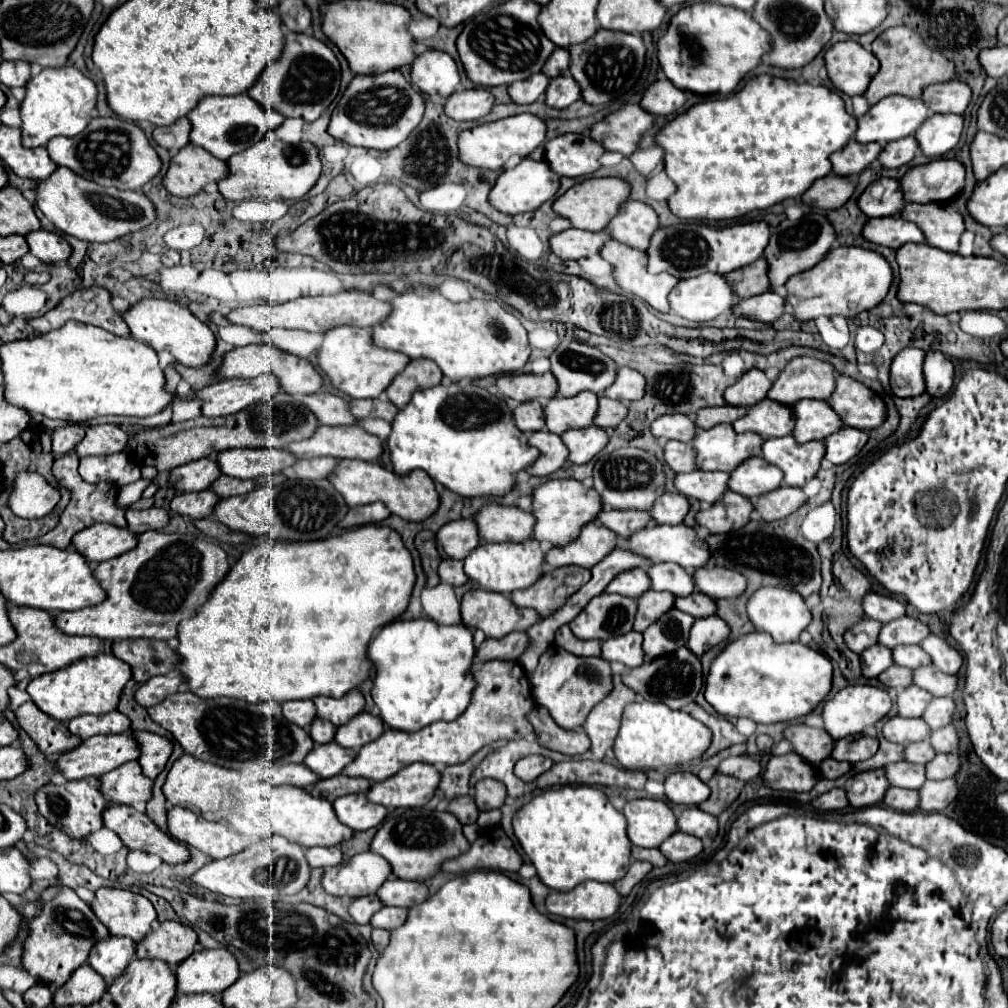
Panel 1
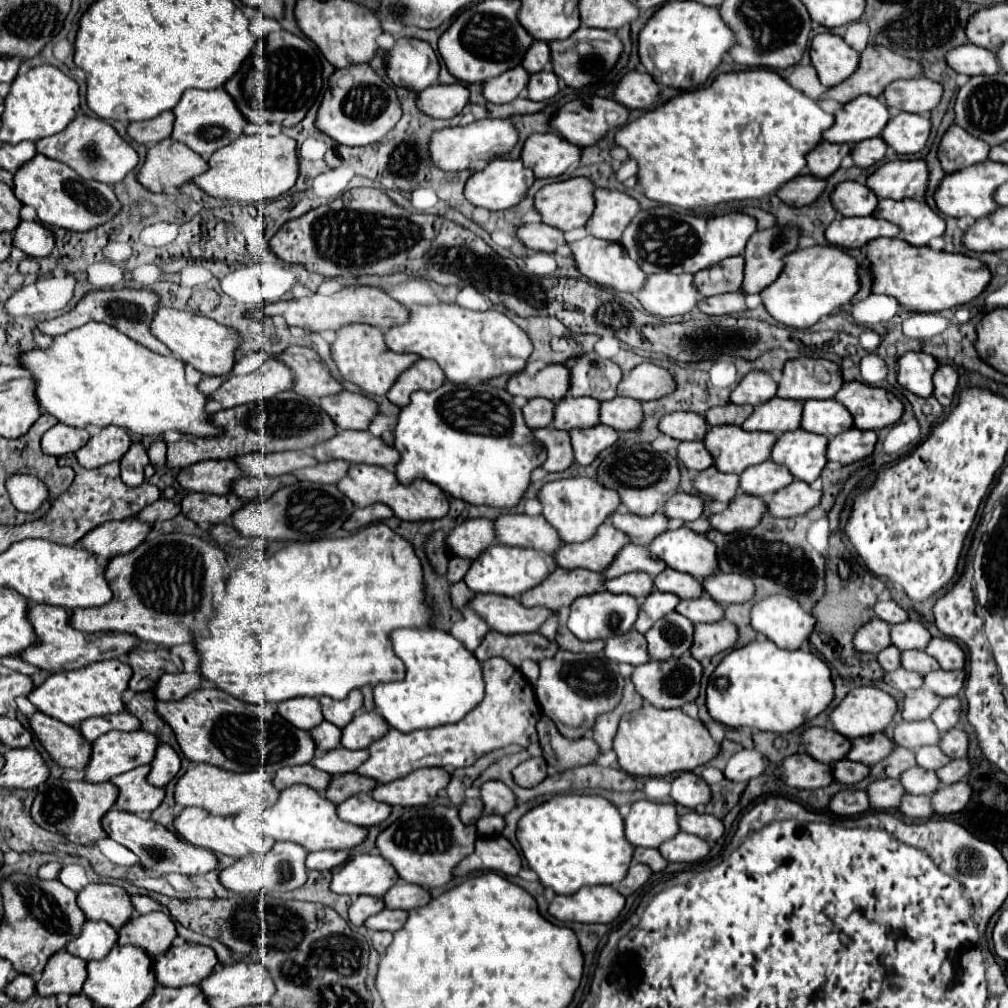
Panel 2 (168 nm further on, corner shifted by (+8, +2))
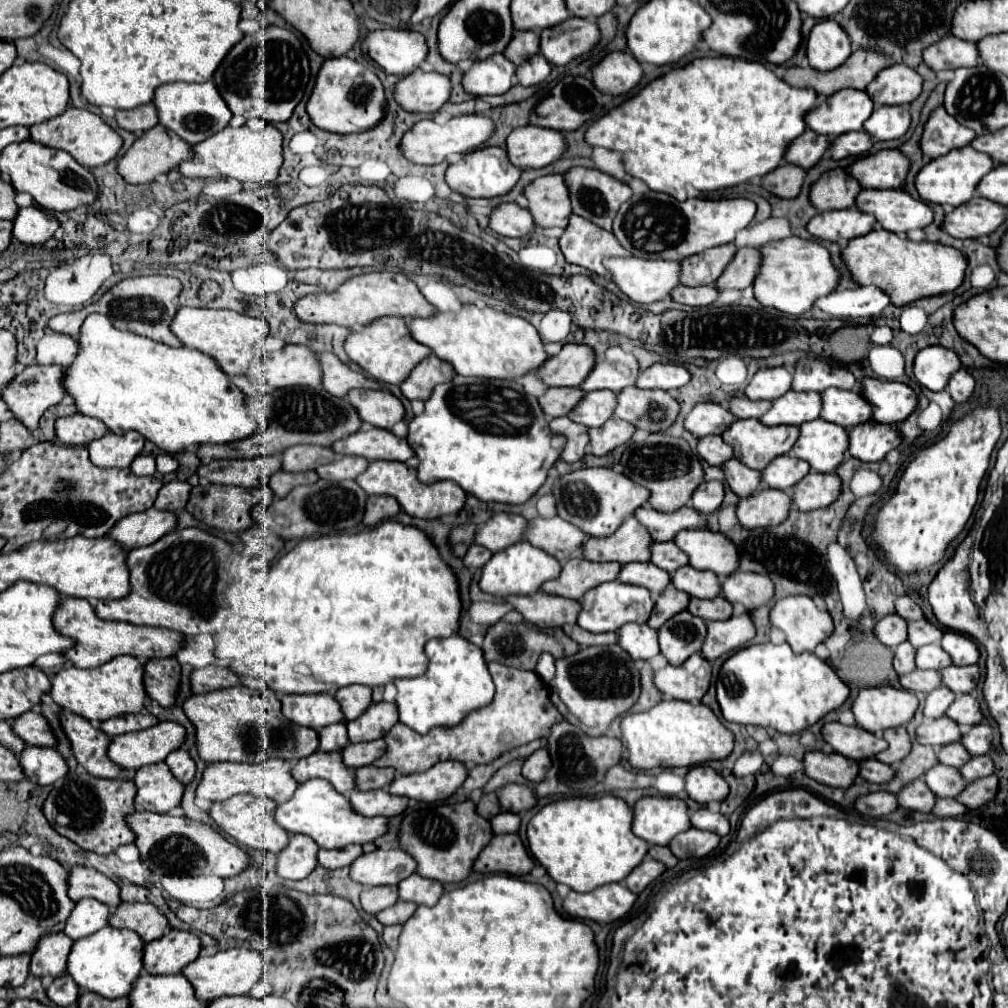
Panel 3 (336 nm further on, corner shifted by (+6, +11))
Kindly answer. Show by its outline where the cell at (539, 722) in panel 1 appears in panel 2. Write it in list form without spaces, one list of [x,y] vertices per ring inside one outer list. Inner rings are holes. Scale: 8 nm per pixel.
[[[541,717],[537,723],[539,743],[543,749],[543,759],[555,769],[571,769],[577,765],[591,763],[599,755],[599,747],[593,739],[567,739],[563,737],[549,717]]]

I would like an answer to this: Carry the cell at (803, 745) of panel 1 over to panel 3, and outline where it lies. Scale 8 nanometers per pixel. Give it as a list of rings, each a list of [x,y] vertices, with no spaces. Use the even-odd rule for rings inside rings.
[[[839,722],[823,726],[823,738],[833,746],[835,752],[853,758],[857,762],[869,760],[875,754],[887,750],[887,742],[859,726],[843,726]]]

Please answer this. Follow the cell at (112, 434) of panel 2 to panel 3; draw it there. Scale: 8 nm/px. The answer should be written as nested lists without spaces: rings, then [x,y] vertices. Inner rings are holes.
[[[107,432],[103,438],[93,440],[87,448],[91,462],[99,468],[129,468],[141,454],[143,444],[145,440],[137,432],[127,432],[127,436]]]

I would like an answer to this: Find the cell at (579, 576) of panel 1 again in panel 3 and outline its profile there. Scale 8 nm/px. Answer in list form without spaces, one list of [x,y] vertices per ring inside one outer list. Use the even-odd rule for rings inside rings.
[[[579,556],[579,558],[569,560],[563,566],[559,578],[545,582],[543,592],[563,596],[563,598],[573,598],[573,600],[583,600],[585,592],[589,592],[591,588],[603,582],[617,580],[619,572],[621,572],[621,564],[617,562],[599,564],[599,562],[591,562]]]

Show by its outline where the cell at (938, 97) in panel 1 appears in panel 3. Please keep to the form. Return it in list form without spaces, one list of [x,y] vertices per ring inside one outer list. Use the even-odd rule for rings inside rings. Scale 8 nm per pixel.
[[[893,64],[883,68],[875,80],[865,88],[875,106],[883,104],[909,104],[921,94],[921,76],[911,72],[905,64]]]

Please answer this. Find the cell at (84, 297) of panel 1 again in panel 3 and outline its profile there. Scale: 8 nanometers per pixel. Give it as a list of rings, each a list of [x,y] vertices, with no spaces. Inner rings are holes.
[[[137,276],[137,278],[127,278],[127,280],[121,280],[117,286],[113,286],[107,294],[103,294],[95,304],[89,304],[85,306],[83,310],[77,310],[77,312],[69,312],[69,314],[59,314],[59,316],[53,316],[49,320],[49,328],[55,330],[55,332],[61,332],[61,334],[69,334],[73,338],[79,336],[81,332],[81,326],[85,322],[85,318],[93,312],[99,312],[99,314],[105,314],[113,326],[117,330],[129,330],[133,334],[139,334],[139,336],[147,336],[155,342],[163,342],[167,346],[183,346],[179,342],[179,338],[171,332],[171,322],[177,314],[177,298],[183,290],[183,284],[173,278],[173,276]],[[129,306],[131,306],[131,316],[129,316]]]

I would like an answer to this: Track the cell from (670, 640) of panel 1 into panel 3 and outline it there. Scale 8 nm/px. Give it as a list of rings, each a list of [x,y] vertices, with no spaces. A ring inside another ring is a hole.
[[[679,612],[663,628],[659,628],[661,654],[671,666],[683,664],[691,654],[701,652],[703,640],[707,636],[705,620],[693,616],[691,612]]]

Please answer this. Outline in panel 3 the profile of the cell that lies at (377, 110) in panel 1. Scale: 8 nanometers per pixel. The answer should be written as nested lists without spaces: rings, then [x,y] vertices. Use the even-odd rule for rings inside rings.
[[[347,56],[327,58],[323,62],[315,80],[315,88],[307,102],[311,122],[321,130],[337,134],[351,134],[373,128],[383,118],[383,108],[385,108],[385,94],[381,80],[369,68]]]

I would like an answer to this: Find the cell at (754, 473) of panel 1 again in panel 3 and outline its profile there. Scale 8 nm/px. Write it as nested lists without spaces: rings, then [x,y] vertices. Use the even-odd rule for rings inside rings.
[[[783,454],[777,456],[765,470],[763,470],[763,482],[769,488],[777,490],[791,490],[797,482],[801,482],[809,474],[811,466],[795,456]]]

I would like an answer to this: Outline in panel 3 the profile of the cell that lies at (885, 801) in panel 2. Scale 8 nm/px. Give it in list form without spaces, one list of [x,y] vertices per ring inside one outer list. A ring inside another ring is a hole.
[[[915,780],[911,784],[907,784],[899,796],[899,806],[907,808],[907,810],[917,810],[923,814],[929,814],[931,808],[935,806],[935,794],[929,790],[929,786],[923,780]]]

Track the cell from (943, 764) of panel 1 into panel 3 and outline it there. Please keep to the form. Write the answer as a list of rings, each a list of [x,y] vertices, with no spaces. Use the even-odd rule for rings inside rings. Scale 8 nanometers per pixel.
[[[973,756],[973,760],[969,760],[969,764],[965,764],[959,772],[967,782],[973,782],[977,778],[991,776],[995,772],[995,766],[989,756]]]

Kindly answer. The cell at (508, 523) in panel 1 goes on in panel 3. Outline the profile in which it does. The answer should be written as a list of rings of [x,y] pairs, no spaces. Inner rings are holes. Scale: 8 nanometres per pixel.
[[[555,516],[555,518],[535,518],[529,522],[525,538],[545,550],[547,554],[551,554],[553,558],[557,558],[561,564],[577,550],[583,548],[583,542],[587,540],[587,536],[575,528],[571,522],[565,522],[563,518]]]

